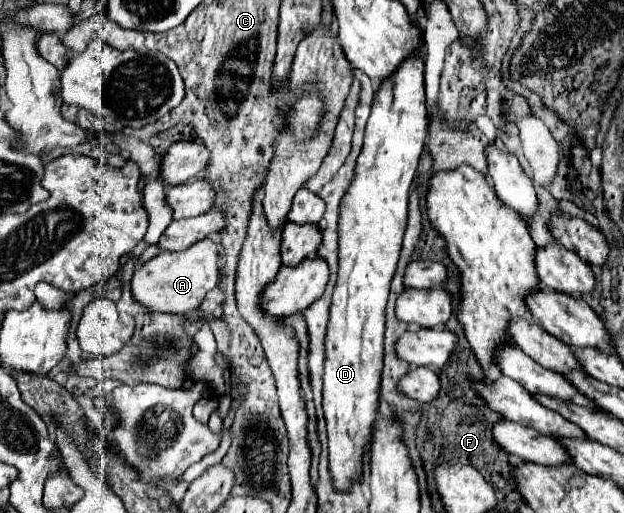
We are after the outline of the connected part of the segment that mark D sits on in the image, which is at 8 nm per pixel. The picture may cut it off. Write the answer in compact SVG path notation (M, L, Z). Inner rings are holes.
M419 52L407 58L391 80L381 84L353 180L343 196L343 210L339 210L339 278L329 306L323 376L329 468L335 490L351 486L371 440L383 370L385 306L405 234L409 188L427 138L427 114L423 54Z

